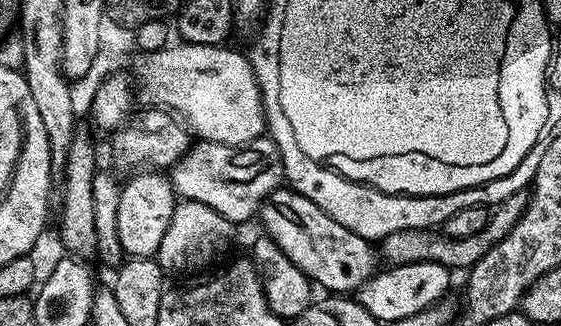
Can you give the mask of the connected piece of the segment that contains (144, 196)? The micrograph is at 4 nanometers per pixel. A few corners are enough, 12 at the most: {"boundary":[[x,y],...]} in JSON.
{"boundary":[[144,170],[120,189],[125,257],[152,258],[176,209],[171,179]]}

